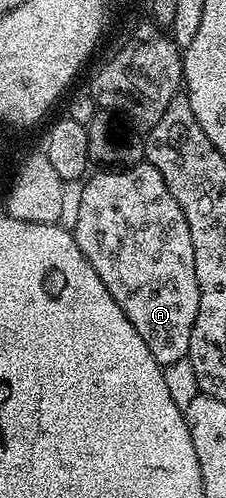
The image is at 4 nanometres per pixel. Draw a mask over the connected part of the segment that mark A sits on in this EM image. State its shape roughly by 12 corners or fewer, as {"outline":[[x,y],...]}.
{"outline":[[147,160],[84,179],[71,233],[164,368],[199,312],[191,228]]}

